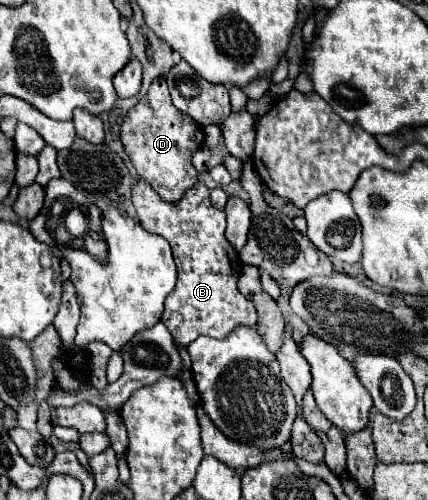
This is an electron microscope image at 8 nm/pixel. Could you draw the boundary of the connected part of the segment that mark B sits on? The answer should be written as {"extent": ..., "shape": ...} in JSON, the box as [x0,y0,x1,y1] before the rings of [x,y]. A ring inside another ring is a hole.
{"extent":[133,179,257,347],"shape":[[[139,179],[133,185],[133,205],[141,227],[167,239],[173,249],[177,283],[165,299],[161,321],[171,331],[175,343],[187,347],[199,335],[225,339],[239,325],[253,327],[257,321],[255,307],[237,291],[241,259],[225,239],[225,213],[211,205],[209,189],[203,183],[195,183],[179,203],[165,203],[145,181]]]}

